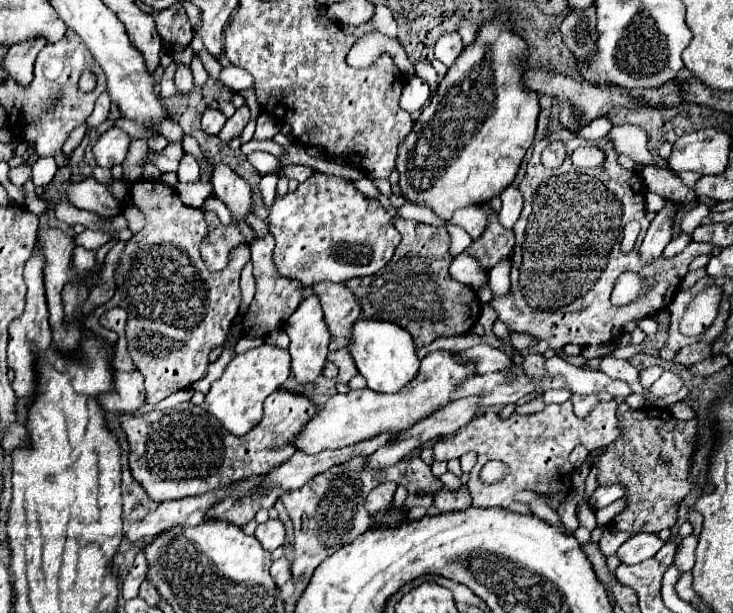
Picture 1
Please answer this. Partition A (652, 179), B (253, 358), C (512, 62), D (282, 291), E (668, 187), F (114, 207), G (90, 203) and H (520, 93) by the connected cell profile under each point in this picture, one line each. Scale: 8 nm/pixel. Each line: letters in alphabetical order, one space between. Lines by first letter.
A E
B
C H
D
F G

